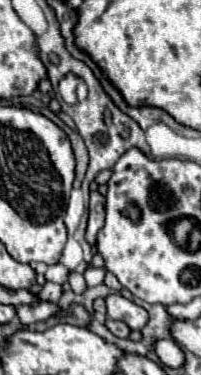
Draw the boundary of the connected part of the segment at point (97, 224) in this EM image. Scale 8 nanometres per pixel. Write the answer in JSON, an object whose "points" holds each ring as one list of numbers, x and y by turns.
{"points":[[98,191,90,193,90,207,88,207,88,227,86,227,86,241,90,245,96,243,96,233,102,229,104,225,104,197]]}

